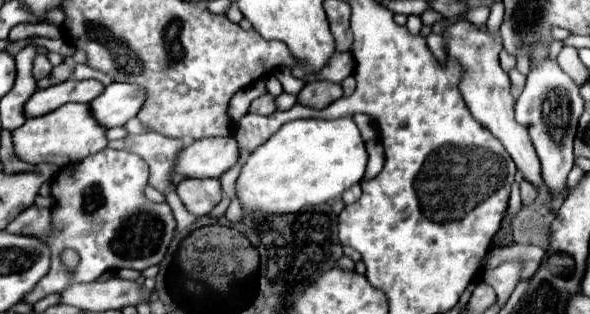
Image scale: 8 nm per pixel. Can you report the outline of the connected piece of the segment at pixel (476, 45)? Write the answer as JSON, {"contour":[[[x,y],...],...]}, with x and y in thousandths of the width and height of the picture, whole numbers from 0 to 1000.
{"contour":[[[780,64],[780,70],[766,76],[763,89],[756,89],[756,102],[749,115],[756,121],[759,178],[773,185],[783,204],[783,217],[790,217],[783,261],[780,261],[780,293],[783,293],[800,369],[851,452],[851,465],[868,497],[868,510],[875,516],[875,529],[888,554],[888,567],[915,605],[919,548],[912,548],[912,535],[915,535],[912,497],[905,484],[905,465],[898,459],[898,433],[895,433],[892,408],[885,408],[871,382],[871,312],[864,299],[864,248],[851,223],[847,191],[844,191],[844,172],[851,159],[847,102],[814,96],[803,76],[786,76]]]}

